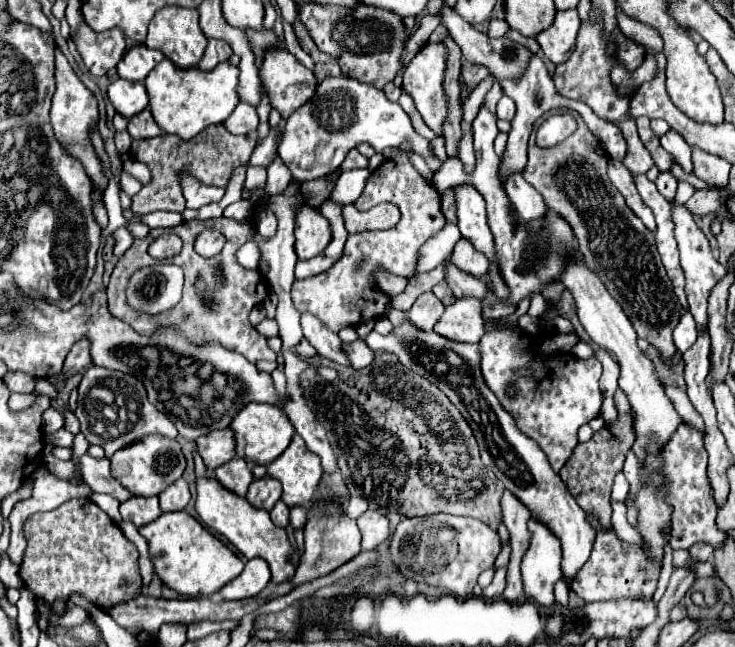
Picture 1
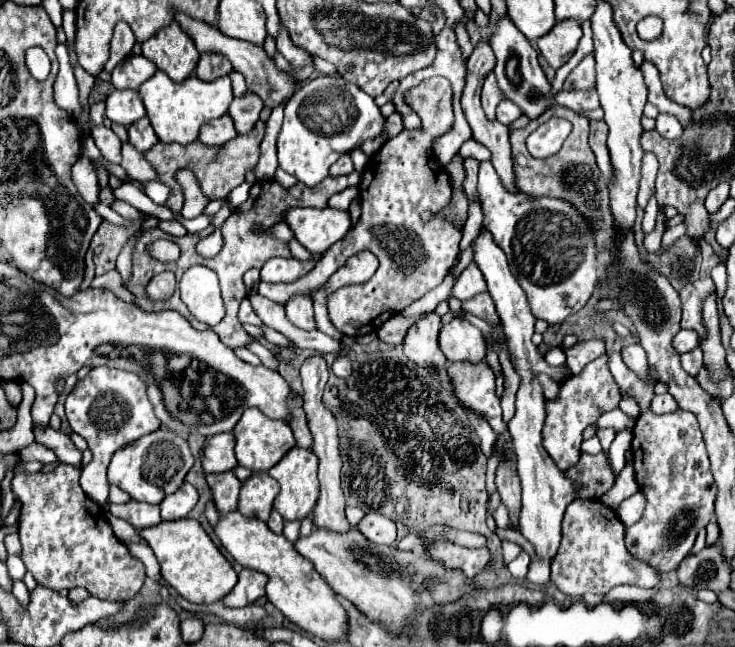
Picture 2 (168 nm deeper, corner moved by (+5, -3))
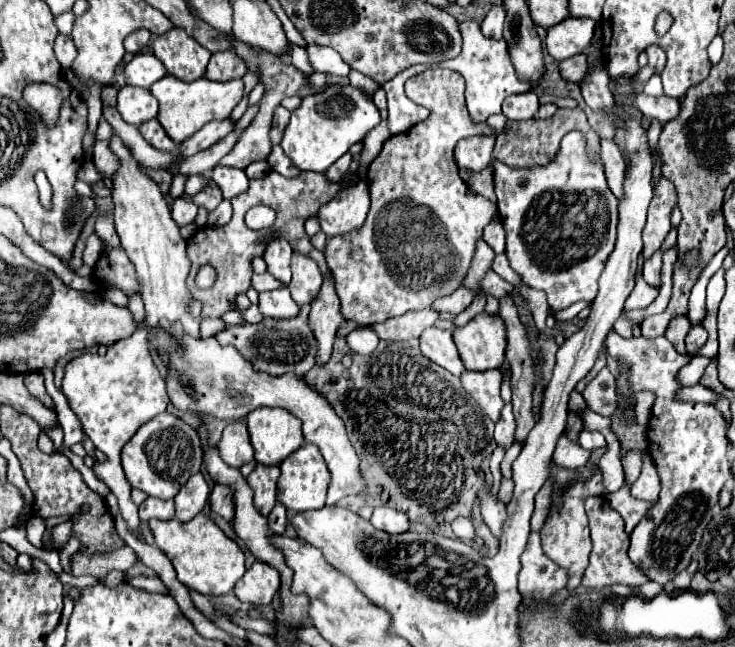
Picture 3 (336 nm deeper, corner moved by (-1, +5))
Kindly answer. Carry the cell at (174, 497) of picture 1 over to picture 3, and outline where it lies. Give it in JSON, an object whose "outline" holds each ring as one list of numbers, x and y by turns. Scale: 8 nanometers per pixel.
{"outline":[[195,473,185,485,183,491,175,497,177,507,177,519,179,521,191,521,195,515,199,515,207,503,209,497,209,485,201,473]]}

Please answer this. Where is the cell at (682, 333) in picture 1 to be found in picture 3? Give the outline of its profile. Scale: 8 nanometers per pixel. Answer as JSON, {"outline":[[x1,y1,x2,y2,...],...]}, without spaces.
{"outline":[[701,325,699,327,691,327,685,343,687,343,687,353,695,355,695,351,699,351,707,343,707,331]]}

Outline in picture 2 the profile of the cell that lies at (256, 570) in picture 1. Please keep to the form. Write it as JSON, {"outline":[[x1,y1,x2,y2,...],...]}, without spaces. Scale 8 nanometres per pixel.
{"outline":[[243,569,239,573,237,585,231,589,231,593,227,593,223,597,223,603,227,607,245,607,245,605,253,603,255,599,259,599,261,595,265,595,267,581,269,581,269,577,265,573,259,573,253,569]]}

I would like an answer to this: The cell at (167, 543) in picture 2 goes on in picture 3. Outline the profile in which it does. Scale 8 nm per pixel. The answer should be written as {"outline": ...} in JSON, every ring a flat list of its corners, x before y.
{"outline":[[197,515,187,523,181,523,177,519,171,521,151,519,149,527,155,535,157,547,171,559,177,571,177,579,189,589,217,597,233,591,235,583,243,577,245,573,243,549,233,539,229,539,207,515]]}

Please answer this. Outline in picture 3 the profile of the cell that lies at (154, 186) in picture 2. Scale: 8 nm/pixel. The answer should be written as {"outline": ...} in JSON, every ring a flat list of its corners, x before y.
{"outline":[[191,175,191,177,187,179,185,191,187,191,189,195,197,195,199,191,203,191,203,189,207,187,207,181,209,181,209,177,205,177,205,175]]}

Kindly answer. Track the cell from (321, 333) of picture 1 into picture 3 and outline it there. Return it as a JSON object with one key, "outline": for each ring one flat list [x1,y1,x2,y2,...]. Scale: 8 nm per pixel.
{"outline":[[293,251,291,271,293,271,293,279,289,283,291,297,295,299,297,305,311,303,323,283,323,275,319,271,319,265,309,255]]}

